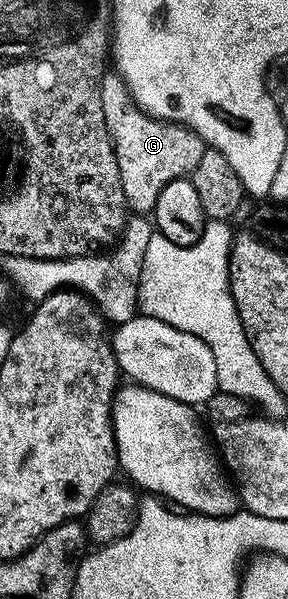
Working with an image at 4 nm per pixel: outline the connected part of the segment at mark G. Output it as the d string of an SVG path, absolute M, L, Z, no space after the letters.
M108 71L99 81L99 89L101 106L105 110L105 126L115 144L117 170L121 170L121 190L125 190L128 209L135 214L154 213L161 190L165 190L169 182L190 177L208 147L192 128L142 112L118 72Z

